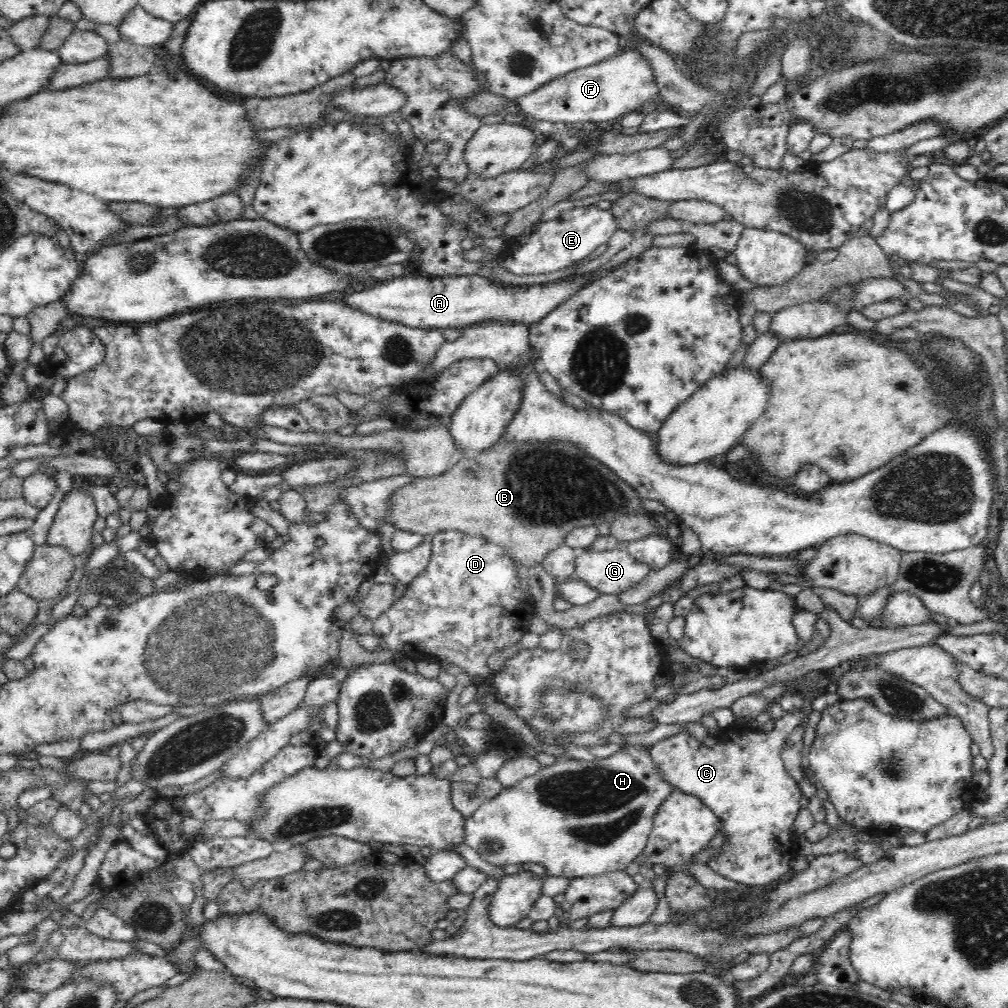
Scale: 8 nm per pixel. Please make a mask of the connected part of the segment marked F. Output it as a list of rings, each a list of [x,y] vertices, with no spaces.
[[[638,49],[619,51],[599,64],[560,76],[534,92],[516,98],[517,106],[528,116],[556,124],[610,122],[628,112],[639,111],[646,102],[660,100],[659,85],[650,61]]]

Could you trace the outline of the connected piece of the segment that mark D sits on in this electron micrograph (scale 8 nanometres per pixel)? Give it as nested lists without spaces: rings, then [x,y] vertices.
[[[445,530],[436,533],[433,536],[431,543],[432,558],[430,564],[428,564],[428,568],[408,584],[405,593],[403,593],[398,600],[394,601],[388,610],[385,610],[377,619],[373,620],[372,632],[374,636],[378,636],[379,638],[379,646],[376,649],[385,648],[385,650],[393,650],[394,652],[398,652],[398,654],[405,656],[407,659],[410,659],[413,663],[418,659],[423,660],[430,657],[439,658],[438,660],[443,660],[446,663],[454,664],[454,666],[462,668],[465,672],[464,677],[470,678],[474,684],[485,682],[490,676],[486,660],[492,656],[492,653],[495,653],[497,650],[502,650],[502,648],[506,648],[510,646],[510,644],[520,642],[520,638],[526,636],[526,634],[530,632],[530,620],[536,615],[536,601],[530,591],[526,593],[524,588],[520,588],[520,578],[518,577],[519,574],[517,573],[515,562],[508,556],[505,548],[494,544],[485,536],[472,536],[470,533]]]

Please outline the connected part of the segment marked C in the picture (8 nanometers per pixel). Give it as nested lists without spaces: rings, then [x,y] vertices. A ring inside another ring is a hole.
[[[804,709],[799,712],[785,712],[781,718],[775,720],[773,730],[770,730],[769,732],[754,730],[748,727],[745,727],[744,729],[736,729],[733,727],[727,732],[722,732],[717,737],[717,743],[710,748],[705,746],[704,743],[697,741],[686,731],[662,739],[651,746],[649,755],[652,757],[653,763],[660,769],[662,778],[668,782],[668,784],[674,786],[676,790],[697,796],[704,803],[704,806],[710,808],[710,810],[712,810],[712,812],[714,812],[714,814],[721,820],[721,830],[726,834],[726,841],[719,847],[720,853],[718,854],[718,857],[708,860],[707,863],[714,872],[717,872],[730,880],[734,880],[734,882],[745,884],[746,886],[764,886],[774,882],[774,880],[780,879],[780,876],[784,876],[786,872],[790,872],[790,862],[792,862],[794,857],[800,853],[798,852],[798,846],[801,845],[801,840],[796,836],[794,830],[792,830],[792,826],[794,826],[794,820],[796,820],[796,816],[798,816],[798,812],[800,812],[800,804],[798,802],[800,800],[801,791],[800,787],[798,787],[798,782],[790,777],[786,770],[784,761],[781,757],[781,750],[784,740],[788,738],[788,735],[798,726],[798,723],[805,716]]]

